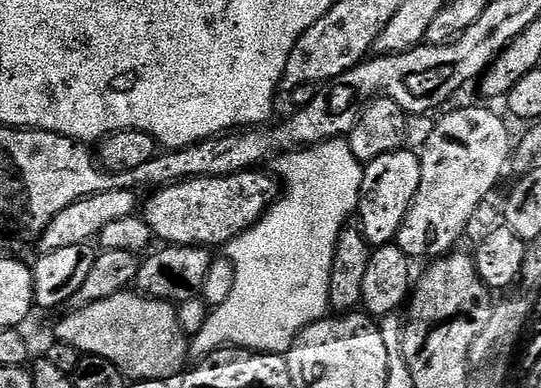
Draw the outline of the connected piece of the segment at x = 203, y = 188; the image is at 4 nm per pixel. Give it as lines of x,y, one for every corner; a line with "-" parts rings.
249,170
246,172
237,172
234,176
199,176
198,178
190,178
189,180
180,180
177,184
168,184
164,188
157,188
151,193
152,196
148,201
143,201
142,204
142,217
143,220
152,231
153,237
157,241
163,242
165,245
177,244
178,246
194,246
195,248
206,248
209,250
217,250
216,248
223,249
234,238
238,238
246,231
247,228
253,228
257,222
263,218
264,213
276,203
278,197
281,195
282,188
279,183
271,175
270,177
264,173
264,170

